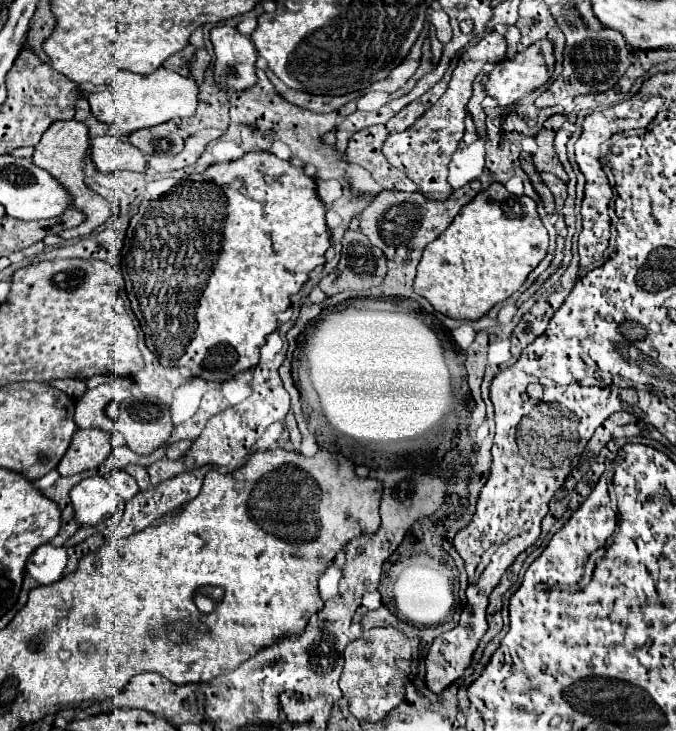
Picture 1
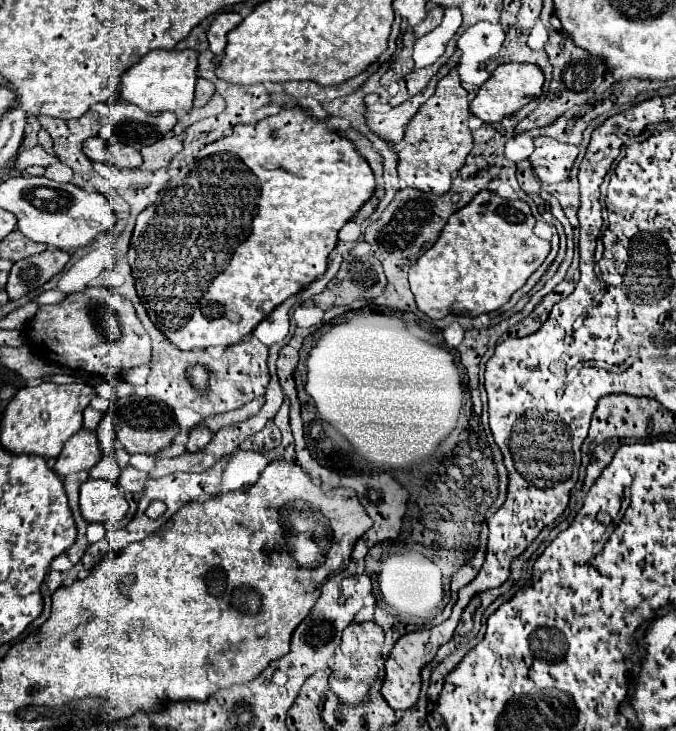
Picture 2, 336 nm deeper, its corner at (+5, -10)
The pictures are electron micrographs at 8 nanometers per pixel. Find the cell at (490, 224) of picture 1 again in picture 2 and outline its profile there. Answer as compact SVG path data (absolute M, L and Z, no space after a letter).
M481 190L479 194L475 194L467 206L459 208L449 218L437 242L409 268L409 284L411 292L415 294L417 308L429 318L439 320L445 318L447 314L457 314L457 316L489 314L501 308L503 304L507 304L509 298L519 288L523 288L527 278L543 264L543 260L551 250L551 244L535 236L533 228L535 228L535 218L527 202L505 200L491 190Z

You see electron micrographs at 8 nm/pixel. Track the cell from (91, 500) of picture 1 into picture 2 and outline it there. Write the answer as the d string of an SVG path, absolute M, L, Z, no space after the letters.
M85 480L79 492L79 508L87 522L119 522L127 514L123 492L107 480Z

